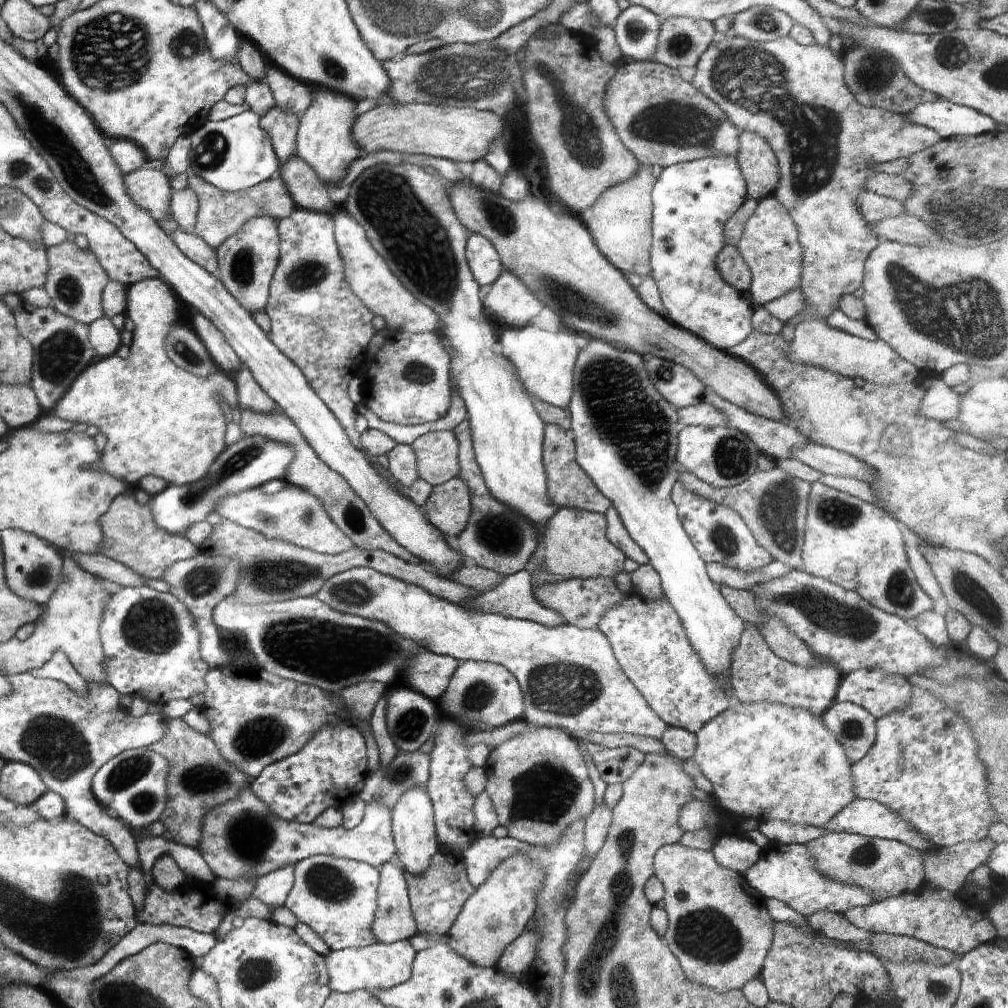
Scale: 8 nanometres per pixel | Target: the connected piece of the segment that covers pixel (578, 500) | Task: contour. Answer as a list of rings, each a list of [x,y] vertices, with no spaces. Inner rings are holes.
[[[545,424],[542,461],[549,500],[558,508],[567,507],[606,515],[606,512],[612,507],[610,500],[600,493],[588,474],[578,465],[576,450],[574,440],[569,432],[557,425]]]

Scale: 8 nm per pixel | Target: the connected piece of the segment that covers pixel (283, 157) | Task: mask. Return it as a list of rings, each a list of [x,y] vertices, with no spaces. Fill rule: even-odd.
[[[274,106],[260,117],[259,124],[270,138],[276,159],[282,167],[289,157],[296,154],[299,119],[293,115],[284,115]]]

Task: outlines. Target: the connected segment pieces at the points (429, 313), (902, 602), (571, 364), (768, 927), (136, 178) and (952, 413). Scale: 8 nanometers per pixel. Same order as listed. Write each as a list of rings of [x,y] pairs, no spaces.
[[[337,206],[333,214],[335,242],[343,263],[343,274],[353,294],[370,310],[384,319],[388,329],[406,333],[436,333],[441,328],[438,316],[426,304],[419,302],[388,268],[384,258],[370,245],[365,231],[351,218],[345,207]]]
[[[819,481],[811,484],[805,534],[803,537],[803,568],[800,569],[814,577],[821,577],[843,590],[862,594],[871,606],[883,612],[908,621],[920,614],[933,610],[933,601],[922,591],[910,569],[906,557],[905,542],[900,524],[895,518],[876,504],[849,496],[846,492],[829,488]]]
[[[543,307],[526,327],[510,327],[500,334],[498,350],[517,369],[527,392],[536,400],[568,411],[574,395],[574,374],[581,350],[574,343],[574,334],[561,326],[560,316]]]
[[[678,843],[665,845],[658,848],[658,851],[653,857],[653,875],[661,882],[665,891],[664,906],[669,924],[667,925],[666,933],[664,934],[667,948],[674,954],[674,957],[680,964],[682,973],[693,983],[699,986],[710,988],[713,992],[723,994],[733,989],[740,989],[747,981],[752,978],[760,977],[764,960],[770,950],[775,930],[775,921],[772,918],[770,902],[763,898],[755,889],[752,889],[745,880],[744,875],[736,874],[730,870],[724,869],[716,863],[715,857],[711,850],[690,849],[681,846]]]
[[[143,167],[124,174],[128,192],[140,208],[145,208],[154,221],[162,221],[169,214],[169,200],[172,194],[170,180],[161,172]]]
[[[934,375],[930,379],[931,387],[925,392],[917,414],[940,423],[956,419],[959,412],[959,394],[951,390],[940,376]]]

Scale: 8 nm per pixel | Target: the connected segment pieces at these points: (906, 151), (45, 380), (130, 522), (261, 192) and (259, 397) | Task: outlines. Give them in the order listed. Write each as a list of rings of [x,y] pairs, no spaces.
[[[728,31],[723,36],[718,36],[710,44],[710,47],[702,54],[694,69],[696,70],[696,74],[694,74],[691,84],[696,90],[704,94],[711,102],[714,102],[724,114],[724,117],[739,132],[750,132],[756,137],[762,138],[770,146],[779,163],[781,180],[773,197],[778,200],[781,206],[784,206],[788,210],[788,215],[792,218],[798,232],[798,239],[803,251],[803,272],[799,290],[805,303],[805,308],[800,313],[784,318],[785,321],[792,326],[796,326],[805,319],[826,320],[835,310],[839,309],[839,303],[843,296],[853,295],[854,291],[863,284],[864,264],[870,252],[879,244],[877,242],[878,237],[875,236],[872,228],[862,219],[857,202],[859,193],[864,189],[865,181],[875,172],[872,169],[874,168],[874,163],[889,163],[901,157],[909,158],[919,151],[938,145],[938,142],[942,138],[934,130],[914,125],[911,121],[907,120],[907,116],[900,116],[897,113],[860,105],[844,81],[845,71],[842,58],[835,56],[829,48],[821,48],[815,43],[812,45],[800,45],[791,37],[781,37],[771,42],[755,42],[745,37],[740,37],[732,31]]]
[[[25,302],[13,312],[13,316],[18,333],[30,342],[33,349],[32,390],[34,390],[42,407],[46,408],[46,410],[53,410],[62,396],[70,390],[76,379],[97,359],[96,352],[90,344],[89,328],[72,318],[67,318],[65,315],[59,314],[50,308],[50,306],[33,308]]]
[[[137,487],[128,490],[110,506],[110,510],[100,518],[104,530],[105,542],[101,546],[101,555],[117,561],[146,579],[162,579],[163,574],[174,562],[193,558],[197,550],[185,536],[172,535],[159,530],[153,522],[148,505],[140,505],[134,498]]]
[[[188,173],[188,187],[194,192],[198,202],[197,222],[191,231],[195,236],[202,238],[207,246],[217,250],[218,247],[234,234],[242,226],[246,225],[252,218],[259,215],[271,217],[274,221],[288,218],[296,210],[296,205],[281,174],[274,174],[262,183],[256,184],[243,192],[226,193],[217,190],[214,186],[207,184],[193,173]]]
[[[246,366],[234,376],[237,387],[237,398],[242,409],[249,409],[257,414],[271,414],[277,410],[277,405],[262,391],[254,381],[252,374]]]

